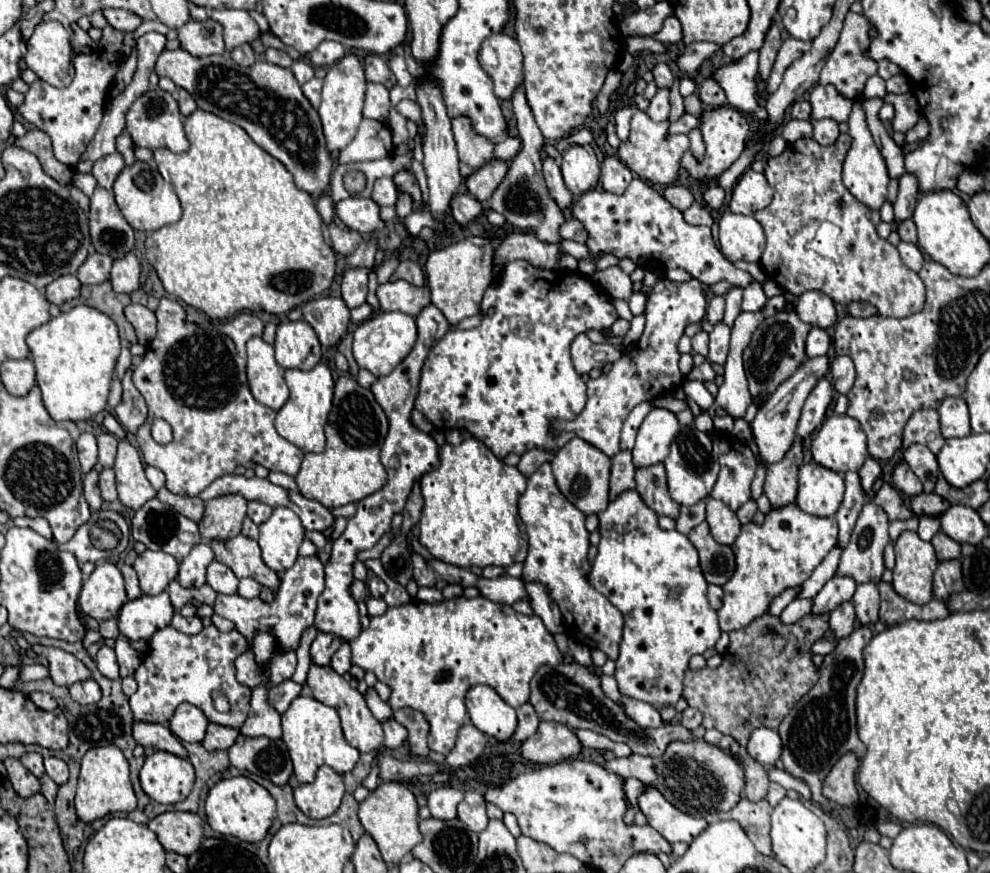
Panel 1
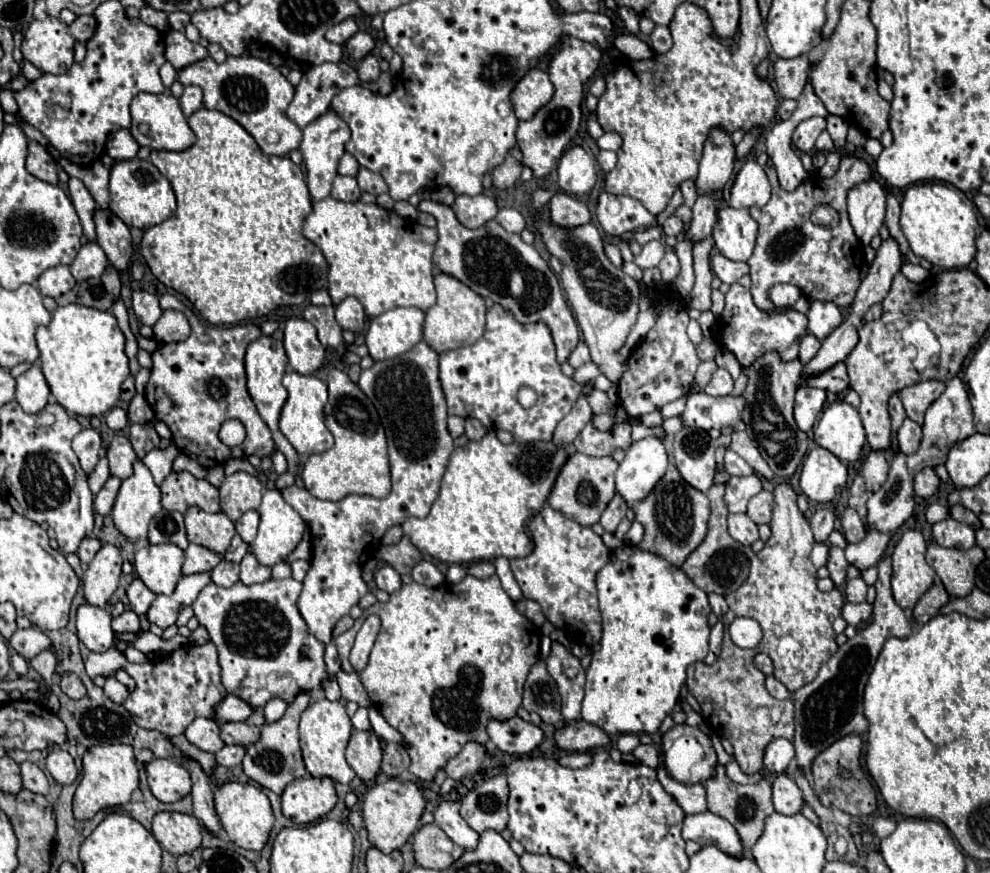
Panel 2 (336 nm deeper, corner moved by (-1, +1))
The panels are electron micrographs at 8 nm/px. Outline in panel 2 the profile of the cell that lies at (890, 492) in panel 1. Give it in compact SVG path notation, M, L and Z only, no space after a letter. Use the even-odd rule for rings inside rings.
M872 451L866 457L866 461L862 465L862 475L866 479L868 491L878 491L880 489L880 485L888 477L888 461L886 461L882 451Z

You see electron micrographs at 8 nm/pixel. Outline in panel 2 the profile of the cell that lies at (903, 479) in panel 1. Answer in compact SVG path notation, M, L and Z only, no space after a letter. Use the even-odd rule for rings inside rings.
M932 467L922 469L916 475L916 479L914 479L914 493L918 497L928 499L928 497L932 497L938 491L938 487L940 487L940 477L936 475L936 471Z

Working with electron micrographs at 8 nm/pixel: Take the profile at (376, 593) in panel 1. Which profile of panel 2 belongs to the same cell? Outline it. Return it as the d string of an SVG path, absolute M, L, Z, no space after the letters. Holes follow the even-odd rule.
M382 565L376 575L374 575L374 581L376 581L376 587L386 591L386 593L394 593L396 589L402 587L400 583L400 575L390 567L390 565Z

